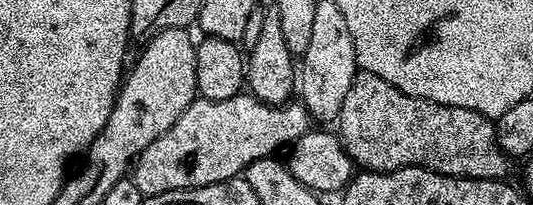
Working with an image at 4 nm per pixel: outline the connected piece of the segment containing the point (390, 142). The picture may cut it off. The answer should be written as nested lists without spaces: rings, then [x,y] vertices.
[[[358,72],[339,116],[339,136],[354,166],[370,173],[390,173],[403,167],[423,167],[444,177],[508,178],[510,158],[499,147],[490,118],[467,107],[451,107],[419,99],[391,87],[379,75]]]

